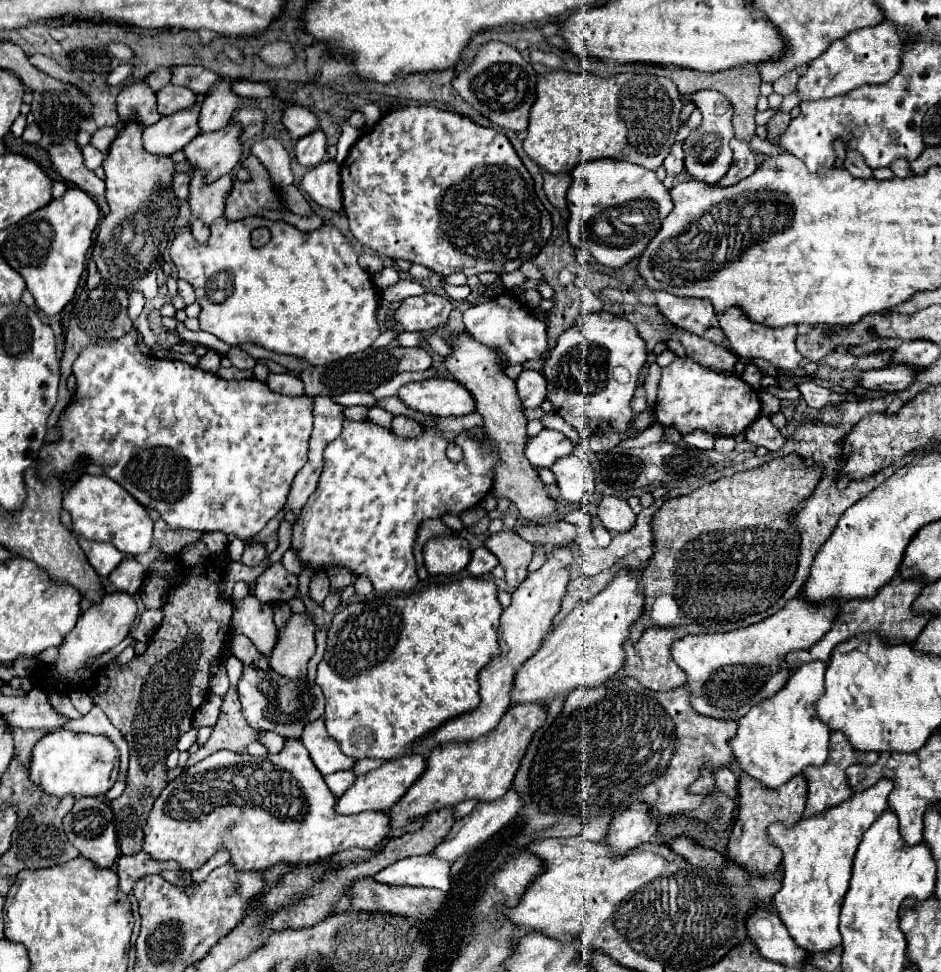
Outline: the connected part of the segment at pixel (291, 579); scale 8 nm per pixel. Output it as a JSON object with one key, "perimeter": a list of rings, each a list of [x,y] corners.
{"perimeter":[[[282,564],[268,566],[258,578],[256,578],[256,588],[254,596],[262,604],[276,604],[276,602],[286,602],[294,596],[298,586],[298,578],[282,568]]]}

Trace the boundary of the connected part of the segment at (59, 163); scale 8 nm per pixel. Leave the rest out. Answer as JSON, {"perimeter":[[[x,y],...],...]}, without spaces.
{"perimeter":[[[62,142],[60,146],[50,146],[48,152],[54,168],[66,182],[72,182],[92,198],[104,196],[106,184],[84,166],[82,152],[76,142]]]}

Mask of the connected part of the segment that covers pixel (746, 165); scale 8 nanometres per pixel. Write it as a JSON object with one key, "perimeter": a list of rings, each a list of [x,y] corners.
{"perimeter":[[[738,138],[732,140],[732,150],[734,150],[734,160],[732,160],[732,166],[728,170],[728,174],[722,178],[720,184],[732,184],[736,182],[738,178],[744,178],[748,174],[754,174],[758,164],[756,164],[756,158],[754,158],[754,152],[742,144]]]}

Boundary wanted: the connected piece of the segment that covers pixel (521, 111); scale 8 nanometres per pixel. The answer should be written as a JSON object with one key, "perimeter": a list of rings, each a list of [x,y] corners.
{"perimeter":[[[488,42],[482,46],[472,62],[472,66],[456,78],[458,94],[490,122],[506,130],[526,130],[528,114],[536,100],[538,76],[530,62],[526,62],[520,52],[504,42]]]}

